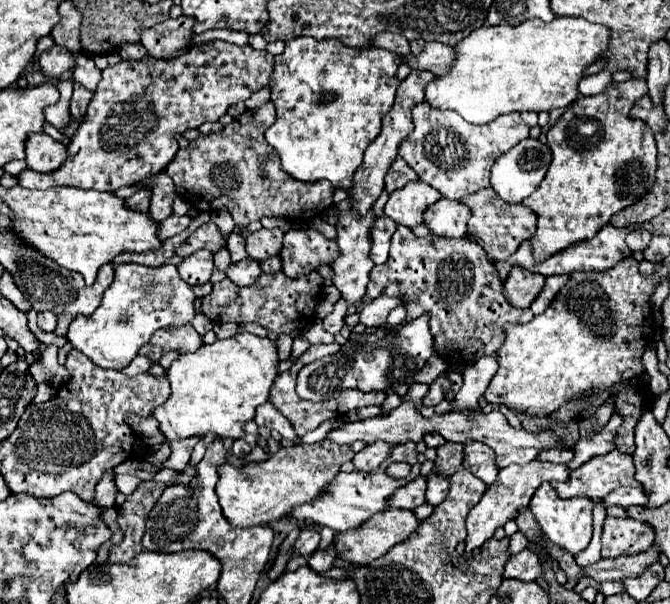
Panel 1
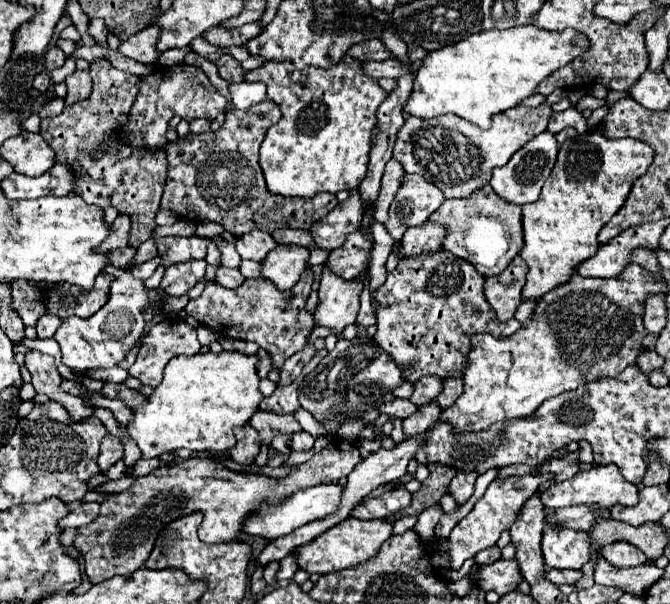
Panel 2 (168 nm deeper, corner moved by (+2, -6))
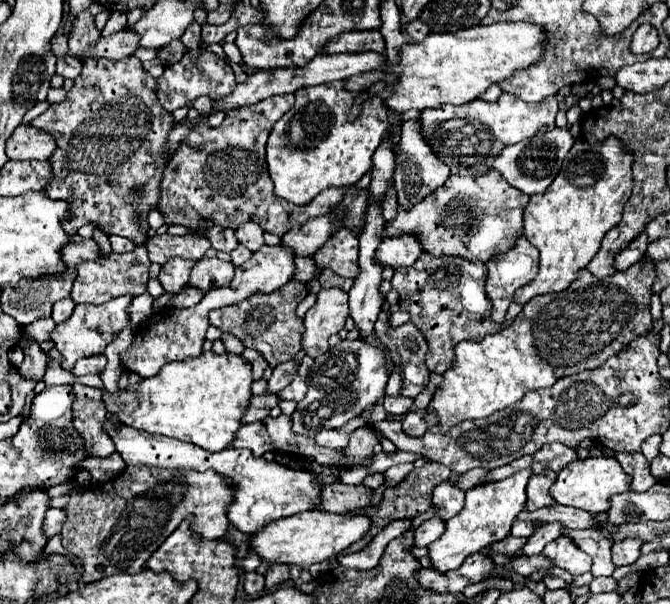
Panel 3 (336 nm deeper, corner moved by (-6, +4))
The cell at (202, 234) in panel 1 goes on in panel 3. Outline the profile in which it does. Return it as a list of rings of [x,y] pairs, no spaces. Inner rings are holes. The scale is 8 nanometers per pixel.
[[[167,233],[149,237],[145,241],[145,249],[149,253],[151,263],[165,265],[173,257],[181,257],[187,261],[199,261],[205,257],[205,251],[211,243],[203,235],[185,235],[185,237],[171,237]]]

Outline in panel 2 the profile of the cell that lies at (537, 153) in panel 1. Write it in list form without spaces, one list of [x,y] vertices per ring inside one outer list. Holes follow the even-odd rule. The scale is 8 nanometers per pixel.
[[[543,131],[541,135],[533,137],[525,147],[521,147],[521,151],[517,151],[517,155],[513,155],[513,159],[509,159],[505,167],[493,169],[493,177],[491,177],[493,191],[507,203],[515,203],[515,205],[533,203],[539,197],[539,191],[555,165],[557,151],[559,151],[559,145],[549,131]]]

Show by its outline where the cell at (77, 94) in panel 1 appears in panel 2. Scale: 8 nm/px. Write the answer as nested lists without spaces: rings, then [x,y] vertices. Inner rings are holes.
[[[75,71],[65,79],[65,83],[67,83],[67,97],[65,97],[67,105],[79,103],[89,97],[89,91],[91,91],[89,71]]]

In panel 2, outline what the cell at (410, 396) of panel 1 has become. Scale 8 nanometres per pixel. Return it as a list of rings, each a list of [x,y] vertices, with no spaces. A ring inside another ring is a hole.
[[[393,399],[389,403],[383,403],[379,407],[381,413],[389,415],[389,417],[399,417],[399,419],[405,419],[409,417],[413,411],[417,411],[417,405],[411,401],[411,399]]]

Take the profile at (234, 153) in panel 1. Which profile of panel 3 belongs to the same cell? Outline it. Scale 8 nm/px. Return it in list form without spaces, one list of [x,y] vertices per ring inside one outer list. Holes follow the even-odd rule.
[[[275,95],[259,101],[257,105],[233,109],[233,113],[227,113],[223,123],[215,129],[211,129],[207,121],[197,125],[197,129],[189,133],[189,137],[171,157],[161,179],[157,211],[163,215],[165,223],[205,231],[207,221],[229,229],[255,221],[265,231],[281,237],[295,225],[327,215],[329,209],[341,201],[345,189],[327,189],[305,207],[289,205],[273,195],[273,183],[265,165],[265,143],[273,125],[293,107],[293,101],[293,95]]]

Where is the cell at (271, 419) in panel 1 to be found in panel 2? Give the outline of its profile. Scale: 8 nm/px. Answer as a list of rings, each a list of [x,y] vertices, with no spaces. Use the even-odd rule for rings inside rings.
[[[297,431],[289,435],[289,447],[293,451],[303,451],[303,449],[311,449],[313,447],[313,435],[309,435],[307,431]]]

